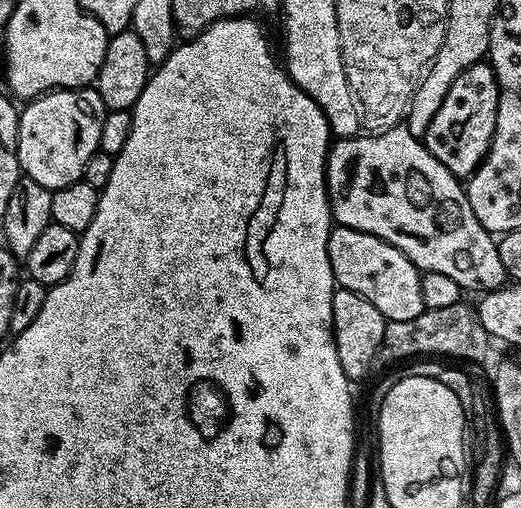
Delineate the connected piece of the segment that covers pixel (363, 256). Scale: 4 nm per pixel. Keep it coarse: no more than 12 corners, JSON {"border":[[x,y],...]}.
{"border":[[331,227],[335,285],[387,322],[427,309],[419,268],[372,234]]}

